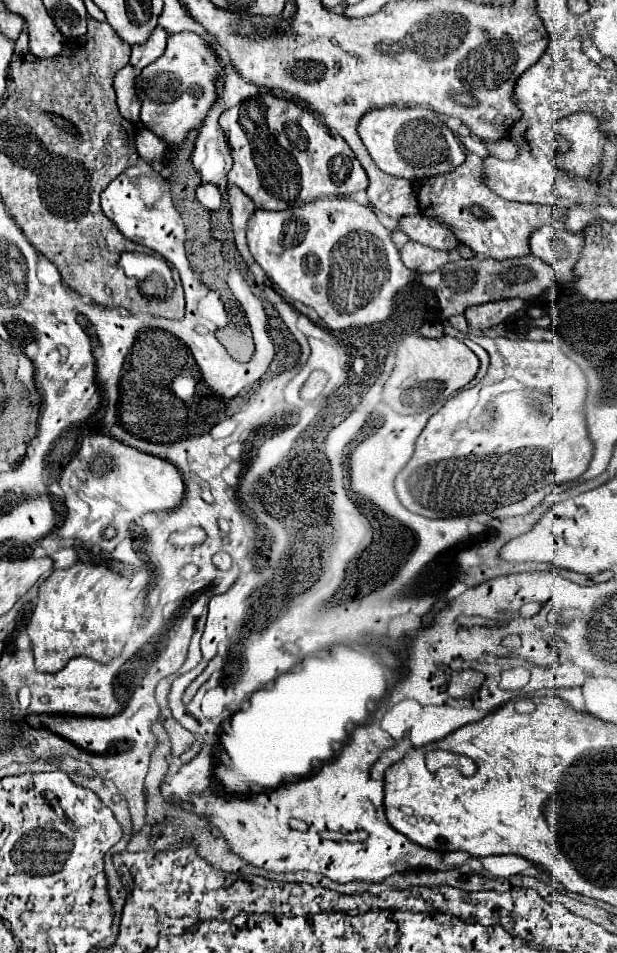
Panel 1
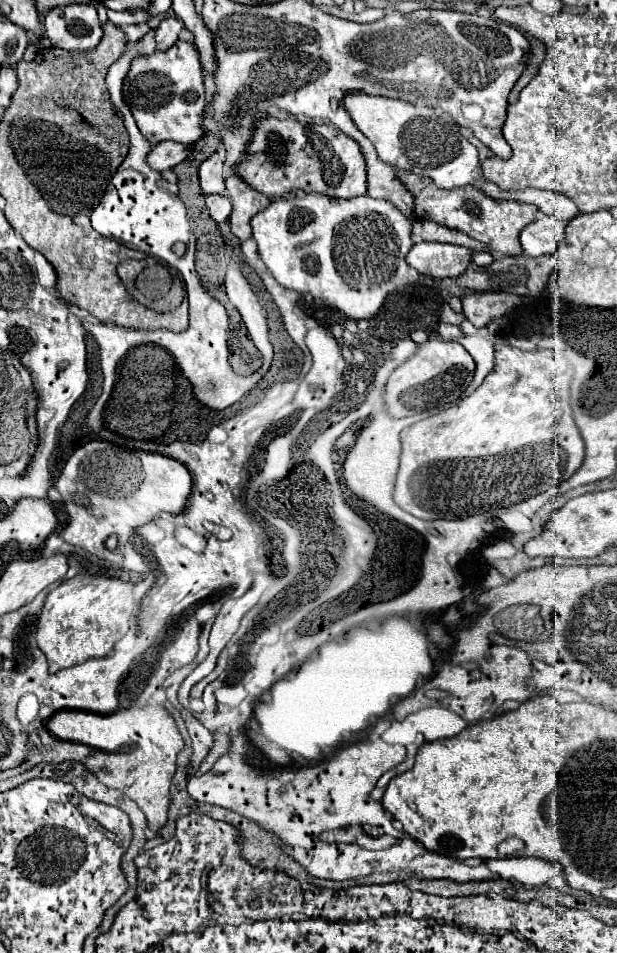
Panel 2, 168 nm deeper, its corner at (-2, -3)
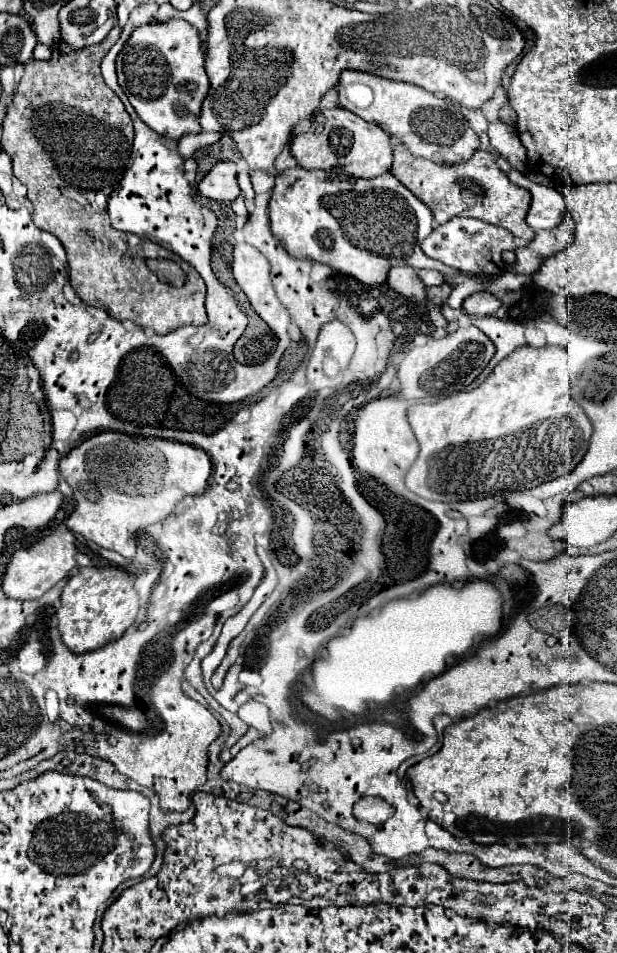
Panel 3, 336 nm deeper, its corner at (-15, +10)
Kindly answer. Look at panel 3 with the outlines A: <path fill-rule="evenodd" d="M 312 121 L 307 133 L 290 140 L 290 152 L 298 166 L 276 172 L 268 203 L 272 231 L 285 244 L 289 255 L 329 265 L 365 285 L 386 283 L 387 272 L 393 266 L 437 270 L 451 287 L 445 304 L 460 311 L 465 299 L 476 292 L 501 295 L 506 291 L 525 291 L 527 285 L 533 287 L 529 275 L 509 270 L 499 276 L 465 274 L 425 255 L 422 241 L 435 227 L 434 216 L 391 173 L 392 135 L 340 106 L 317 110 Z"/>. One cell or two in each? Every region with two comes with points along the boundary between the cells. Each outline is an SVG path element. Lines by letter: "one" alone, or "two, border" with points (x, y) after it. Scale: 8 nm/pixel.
A: two, border (298, 166), (343, 172), (363, 178), (372, 178), (389, 171)

